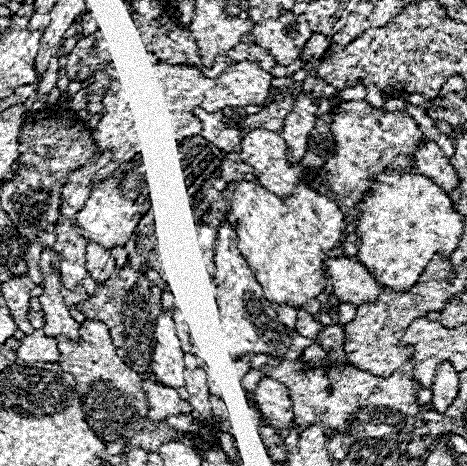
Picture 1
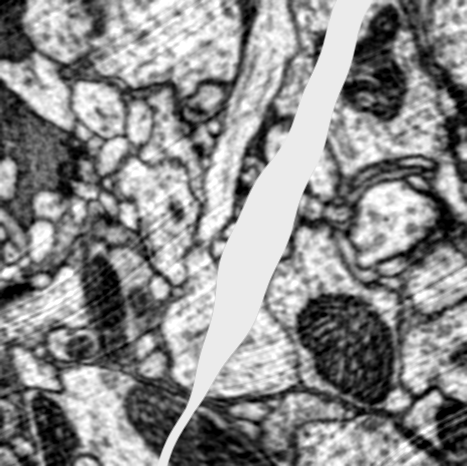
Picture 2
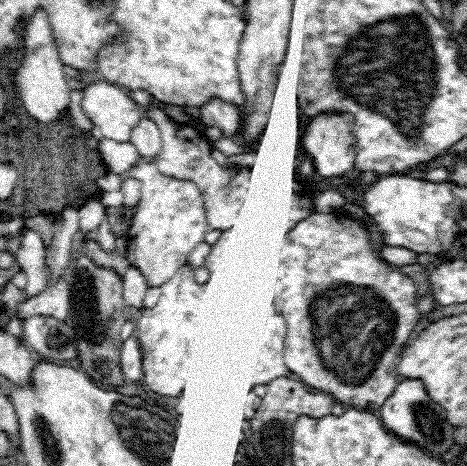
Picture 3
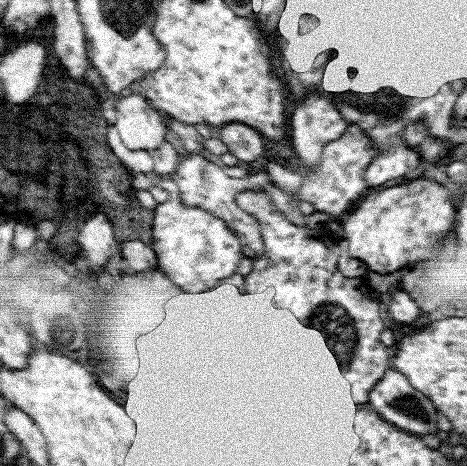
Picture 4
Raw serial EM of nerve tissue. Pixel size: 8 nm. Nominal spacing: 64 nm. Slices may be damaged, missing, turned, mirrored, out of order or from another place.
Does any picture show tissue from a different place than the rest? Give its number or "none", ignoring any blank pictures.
1

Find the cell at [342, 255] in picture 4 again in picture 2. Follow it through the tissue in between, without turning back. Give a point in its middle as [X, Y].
[388, 268]

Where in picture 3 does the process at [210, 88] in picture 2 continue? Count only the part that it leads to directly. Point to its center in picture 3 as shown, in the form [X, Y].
[221, 114]

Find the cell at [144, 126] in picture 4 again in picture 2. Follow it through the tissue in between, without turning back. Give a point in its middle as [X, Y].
[100, 108]

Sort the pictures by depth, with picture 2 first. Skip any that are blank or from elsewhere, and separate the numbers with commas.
2, 3, 4

